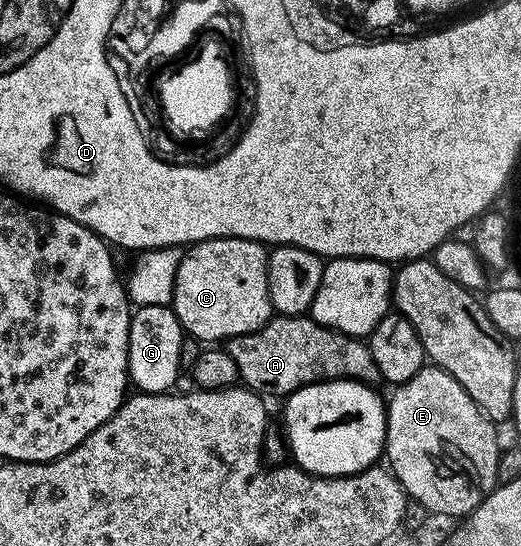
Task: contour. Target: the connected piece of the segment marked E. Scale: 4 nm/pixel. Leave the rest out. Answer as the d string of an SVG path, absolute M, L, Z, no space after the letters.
M423 367L393 390L386 405L384 455L407 496L431 514L461 519L497 486L496 465L502 450L495 422L442 369Z

